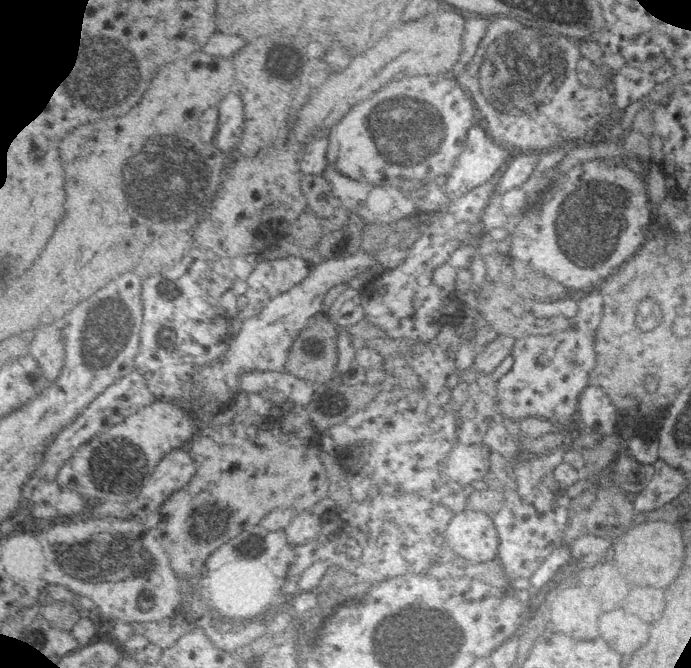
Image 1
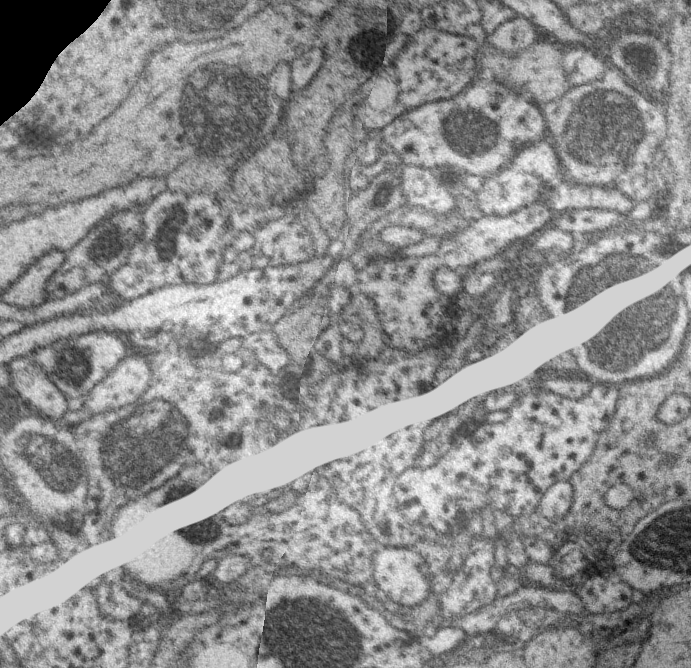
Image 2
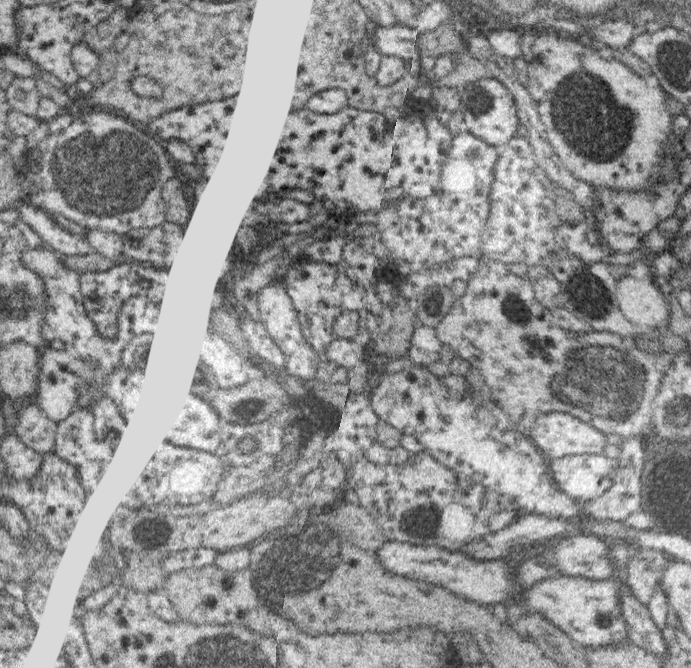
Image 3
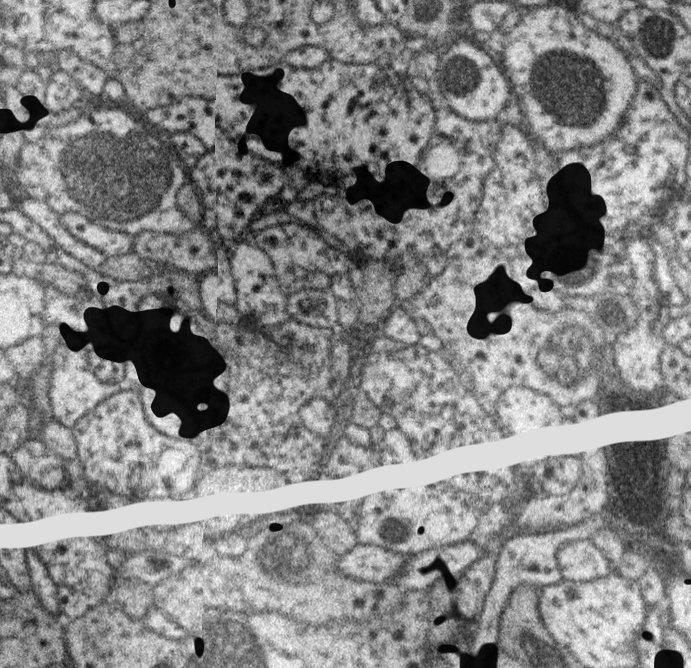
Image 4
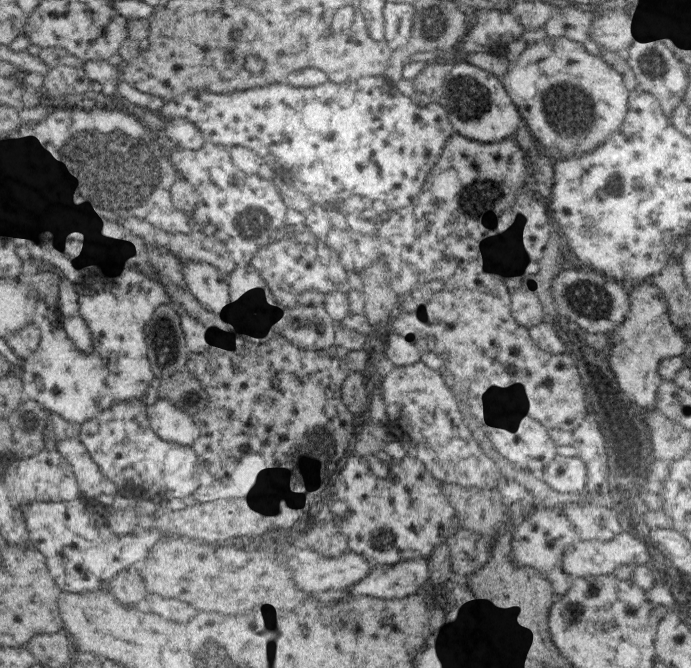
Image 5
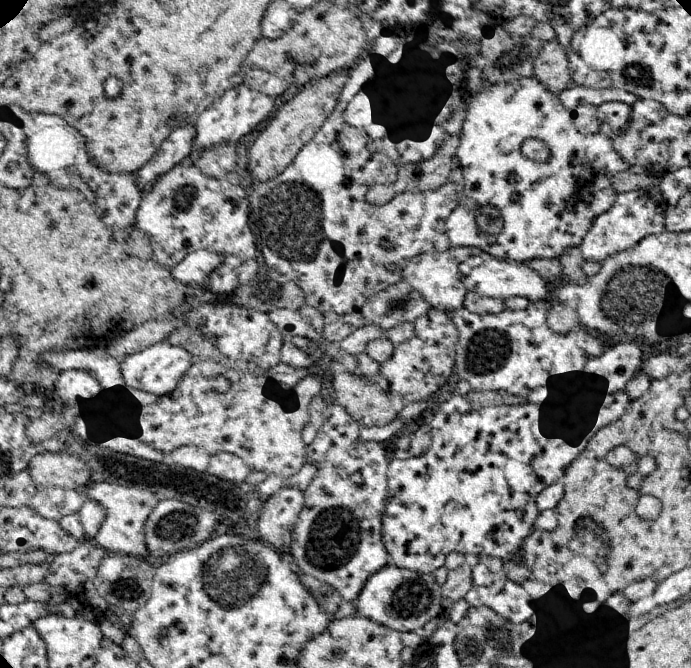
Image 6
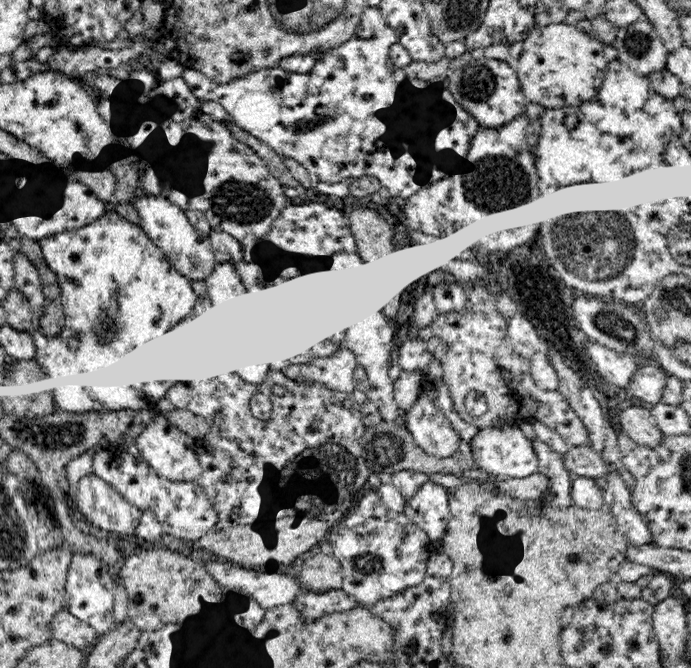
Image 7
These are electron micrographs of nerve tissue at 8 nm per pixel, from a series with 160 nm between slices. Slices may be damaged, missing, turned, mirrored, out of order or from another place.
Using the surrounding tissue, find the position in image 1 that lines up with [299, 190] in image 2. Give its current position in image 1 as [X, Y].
[267, 223]

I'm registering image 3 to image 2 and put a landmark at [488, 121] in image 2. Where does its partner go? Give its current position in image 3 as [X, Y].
[96, 377]

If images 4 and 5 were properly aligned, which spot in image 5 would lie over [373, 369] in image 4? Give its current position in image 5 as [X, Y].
[375, 392]

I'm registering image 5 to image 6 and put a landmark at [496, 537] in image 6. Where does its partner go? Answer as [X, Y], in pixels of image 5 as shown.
[371, 83]

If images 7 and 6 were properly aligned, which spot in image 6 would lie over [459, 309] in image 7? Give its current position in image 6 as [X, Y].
[292, 436]

